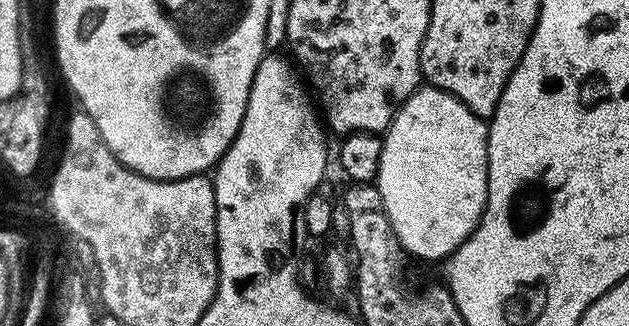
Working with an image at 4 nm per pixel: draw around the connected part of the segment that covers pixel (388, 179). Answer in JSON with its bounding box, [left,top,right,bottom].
[377,87,487,261]

